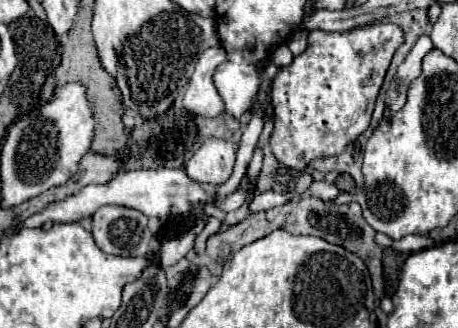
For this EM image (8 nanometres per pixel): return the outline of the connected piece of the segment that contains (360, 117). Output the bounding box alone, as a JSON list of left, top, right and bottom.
[270,23,404,171]

